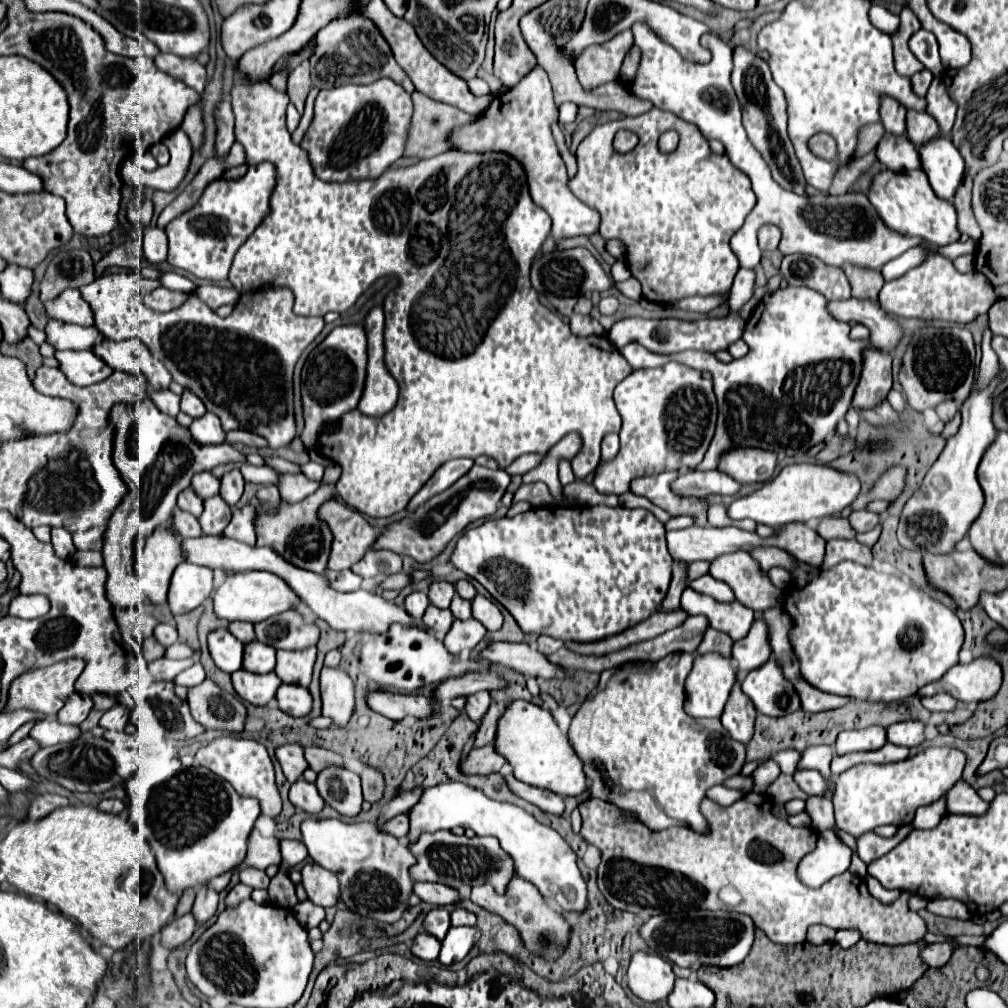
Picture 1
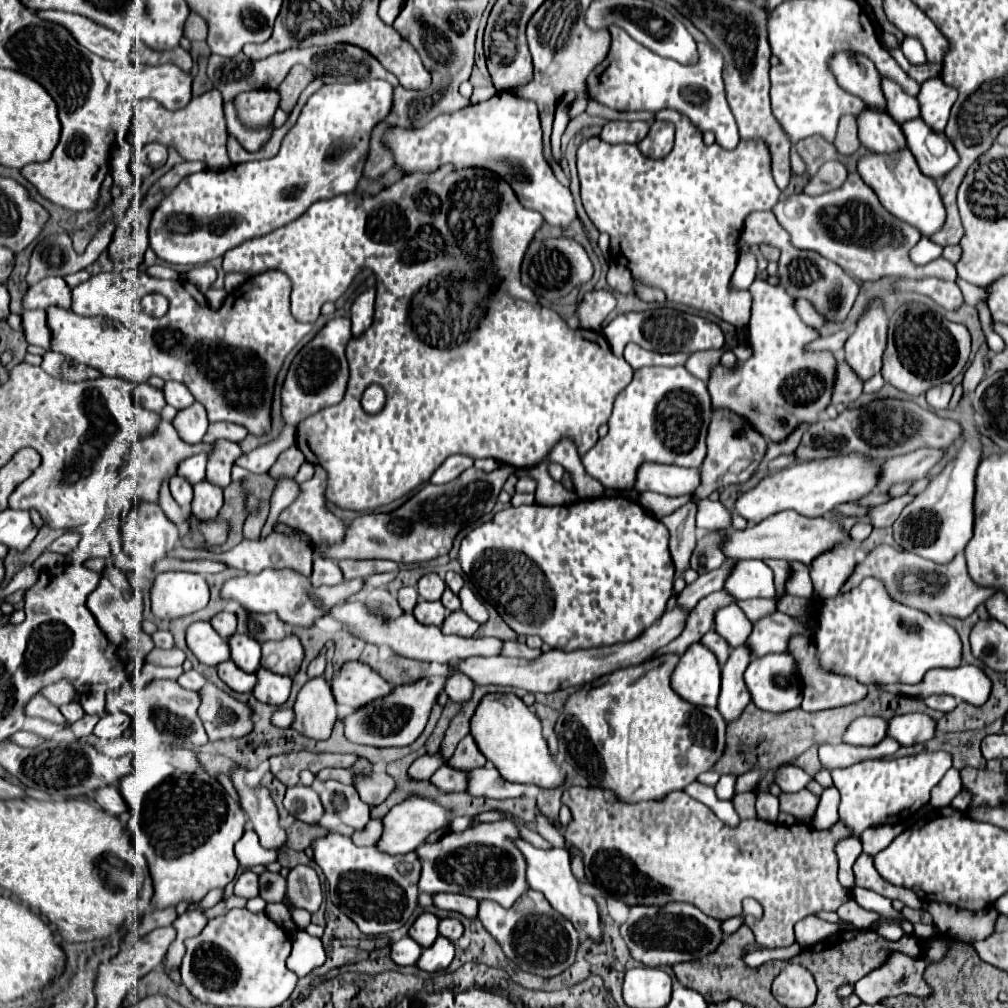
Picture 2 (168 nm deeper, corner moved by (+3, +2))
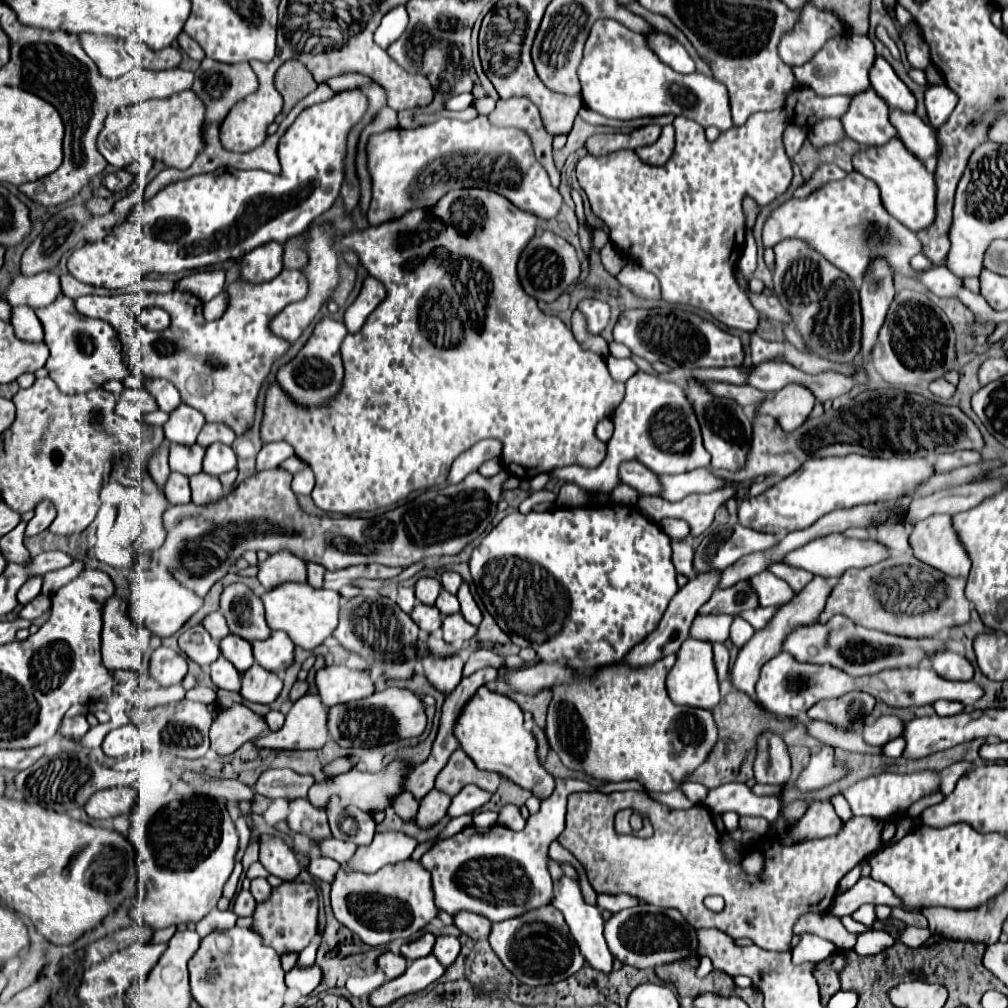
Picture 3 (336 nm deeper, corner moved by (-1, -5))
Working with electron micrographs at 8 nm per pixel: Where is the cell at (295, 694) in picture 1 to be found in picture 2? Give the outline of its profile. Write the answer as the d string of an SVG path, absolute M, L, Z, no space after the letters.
M259 668L255 672L255 676L257 676L257 684L253 688L253 696L259 702L271 704L271 706L285 704L285 700L289 698L289 692L291 692L291 678L289 676L271 674L265 668Z

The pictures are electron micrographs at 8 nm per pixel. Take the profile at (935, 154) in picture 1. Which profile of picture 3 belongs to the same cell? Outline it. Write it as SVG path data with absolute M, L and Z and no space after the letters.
M891 111L889 113L891 125L897 129L899 139L903 145L921 161L927 161L931 157L939 157L941 145L937 139L937 131L919 119L915 113L901 113L901 111Z

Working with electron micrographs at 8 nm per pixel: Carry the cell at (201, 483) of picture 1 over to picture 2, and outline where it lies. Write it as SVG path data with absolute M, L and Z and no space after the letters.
M195 454L177 464L177 474L187 478L191 484L201 482L205 480L205 466L207 466L207 454Z

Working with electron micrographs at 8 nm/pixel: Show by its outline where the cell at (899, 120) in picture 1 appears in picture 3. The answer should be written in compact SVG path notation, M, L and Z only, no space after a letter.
M845 35L829 39L827 45L805 65L793 67L793 75L799 83L805 83L815 89L819 95L847 95L855 97L855 93L863 93L871 87L869 69L875 63L875 47L867 35Z

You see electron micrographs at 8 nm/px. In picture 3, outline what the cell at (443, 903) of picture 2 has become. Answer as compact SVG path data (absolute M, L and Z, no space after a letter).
M459 911L455 917L453 917L455 925L465 933L469 935L471 939L487 939L487 935L491 933L491 921L483 915L477 915L477 913L471 913L471 911Z

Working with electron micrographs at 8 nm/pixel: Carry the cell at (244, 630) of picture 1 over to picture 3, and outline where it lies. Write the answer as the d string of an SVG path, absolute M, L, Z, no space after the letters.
M215 611L215 613L207 615L207 617L205 617L205 621L203 621L203 627L209 631L209 635L213 637L213 641L215 641L215 643L219 643L223 637L227 637L227 635L229 635L227 619L225 619L219 611Z

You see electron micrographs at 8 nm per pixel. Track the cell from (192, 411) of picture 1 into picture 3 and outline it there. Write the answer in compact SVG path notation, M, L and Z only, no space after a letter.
M147 379L145 387L155 397L155 401L157 401L161 411L171 413L181 405L179 391L169 381L165 381L165 379Z

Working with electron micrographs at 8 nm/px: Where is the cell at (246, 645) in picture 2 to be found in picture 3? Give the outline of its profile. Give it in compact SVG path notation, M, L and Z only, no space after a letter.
M227 635L223 641L221 641L221 653L223 657L227 657L235 669L239 673L245 673L253 663L253 653L251 653L251 643L249 641L243 641L241 637L235 637L235 635Z

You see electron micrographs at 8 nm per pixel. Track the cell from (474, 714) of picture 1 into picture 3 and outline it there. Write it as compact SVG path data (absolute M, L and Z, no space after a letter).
M459 655L447 659L423 657L427 681L441 693L451 693L463 679L463 661Z

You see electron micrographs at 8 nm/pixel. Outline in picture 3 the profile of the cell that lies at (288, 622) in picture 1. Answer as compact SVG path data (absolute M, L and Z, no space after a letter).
M243 583L225 587L221 595L221 613L227 617L233 635L239 635L247 641L267 639L271 635L261 599Z

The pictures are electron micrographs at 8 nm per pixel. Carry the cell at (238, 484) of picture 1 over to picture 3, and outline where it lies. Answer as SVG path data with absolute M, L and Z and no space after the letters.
M213 443L207 447L205 453L205 461L203 461L203 471L209 475L223 475L229 473L237 467L237 455L231 447L223 445L223 443Z

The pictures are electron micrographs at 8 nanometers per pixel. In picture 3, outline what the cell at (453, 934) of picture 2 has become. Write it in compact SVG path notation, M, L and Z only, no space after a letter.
M439 935L439 937L437 937L437 943L435 943L435 947L433 947L435 957L437 957L445 967L449 967L449 965L457 959L459 951L461 951L461 943L459 943L459 939L453 937L453 935Z

